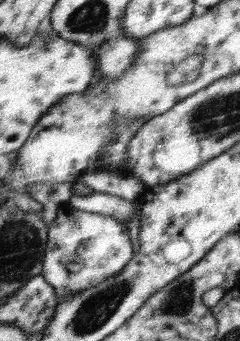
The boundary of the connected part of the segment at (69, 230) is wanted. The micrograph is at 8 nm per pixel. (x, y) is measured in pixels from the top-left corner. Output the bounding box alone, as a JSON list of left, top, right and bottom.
[42,204,133,300]

